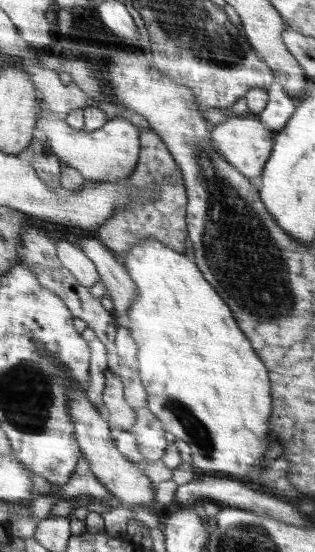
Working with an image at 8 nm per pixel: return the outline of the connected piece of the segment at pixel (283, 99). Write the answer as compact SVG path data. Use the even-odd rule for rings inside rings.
M272 83L266 90L267 104L257 117L268 129L279 131L289 122L296 105L286 93L283 85Z

